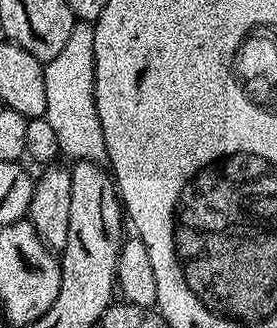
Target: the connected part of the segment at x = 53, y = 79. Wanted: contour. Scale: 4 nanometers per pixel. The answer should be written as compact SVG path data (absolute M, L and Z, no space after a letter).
M74 20L71 35L55 59L44 62L45 82L47 83L47 111L44 117L59 139L62 154L70 162L96 161L107 162L107 143L103 143L103 126L99 123L99 111L95 107L95 31L87 21Z

